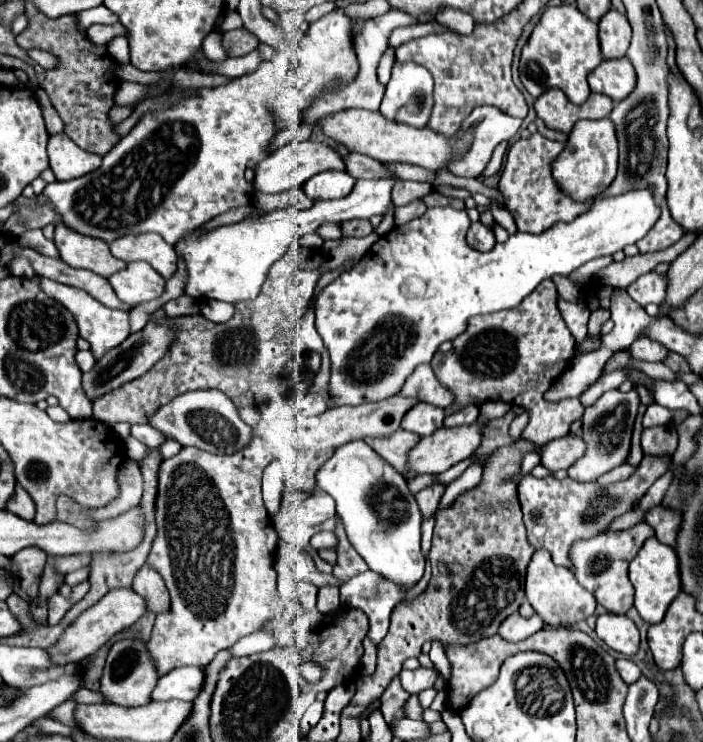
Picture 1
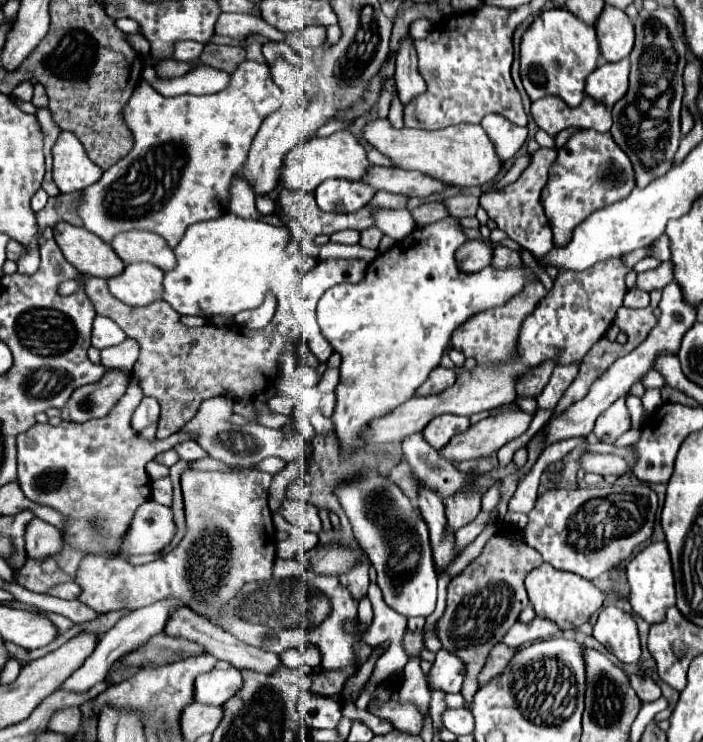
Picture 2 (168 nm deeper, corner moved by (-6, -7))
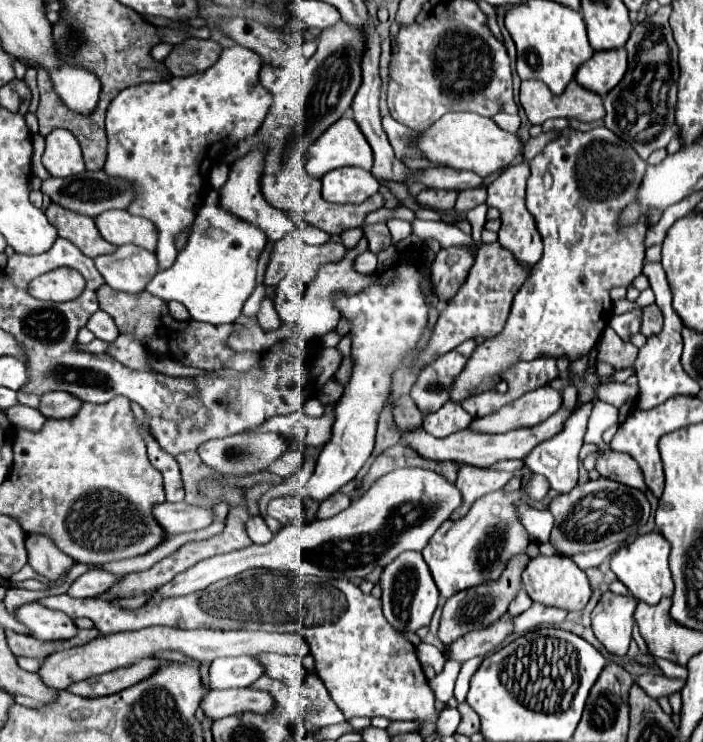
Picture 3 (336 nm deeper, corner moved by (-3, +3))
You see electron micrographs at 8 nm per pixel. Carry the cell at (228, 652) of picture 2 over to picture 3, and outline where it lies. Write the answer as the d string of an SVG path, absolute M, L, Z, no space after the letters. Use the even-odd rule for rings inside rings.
M260 654L258 658L266 664L266 676L284 682L290 688L300 690L306 678L306 670L302 668L302 660L298 656L284 654Z

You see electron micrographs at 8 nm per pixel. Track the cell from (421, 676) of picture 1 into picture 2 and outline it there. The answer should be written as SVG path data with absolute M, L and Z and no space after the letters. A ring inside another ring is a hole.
M445 650L437 652L437 658L427 674L429 688L431 690L443 690L443 692L459 692L463 684L463 662L455 658L453 654L447 654Z

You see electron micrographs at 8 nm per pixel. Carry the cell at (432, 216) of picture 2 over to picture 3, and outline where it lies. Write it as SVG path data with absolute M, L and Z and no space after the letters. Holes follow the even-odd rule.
M428 188L424 192L418 194L418 202L424 204L424 206L432 206L432 208L454 208L456 204L456 196L458 192L456 190L438 190L438 188Z

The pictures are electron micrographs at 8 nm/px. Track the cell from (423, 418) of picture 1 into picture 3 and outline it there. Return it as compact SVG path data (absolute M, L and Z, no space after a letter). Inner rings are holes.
M446 402L440 410L428 414L422 426L434 438L446 438L454 432L468 428L470 422L472 422L472 416L458 402Z

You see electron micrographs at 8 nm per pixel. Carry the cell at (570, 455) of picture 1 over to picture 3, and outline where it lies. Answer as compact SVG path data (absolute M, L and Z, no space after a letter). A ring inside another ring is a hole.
M614 450L608 452L608 454L602 452L600 458L598 458L598 464L596 464L596 470L604 478L616 480L616 482L620 482L624 486L630 486L630 488L638 488L644 494L648 492L648 488L644 484L644 474L642 474L640 466L628 454L614 452Z

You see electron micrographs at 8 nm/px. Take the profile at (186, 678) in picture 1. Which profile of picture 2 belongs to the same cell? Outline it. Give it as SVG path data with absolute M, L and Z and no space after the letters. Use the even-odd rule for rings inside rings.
M237 668L213 670L199 674L193 688L193 700L207 706L221 706L231 698L241 686L241 674Z

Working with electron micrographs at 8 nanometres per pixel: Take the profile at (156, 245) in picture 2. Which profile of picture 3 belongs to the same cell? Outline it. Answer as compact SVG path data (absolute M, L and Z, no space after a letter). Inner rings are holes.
M108 210L94 218L100 236L114 244L136 244L146 250L156 248L156 228L152 228L150 220L140 216L132 216L126 210Z

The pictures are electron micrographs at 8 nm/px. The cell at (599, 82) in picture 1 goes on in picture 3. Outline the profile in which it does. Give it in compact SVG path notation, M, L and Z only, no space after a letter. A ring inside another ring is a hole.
M624 48L594 52L594 56L578 68L576 82L580 86L604 96L622 80L626 68L628 68L628 64L626 64Z

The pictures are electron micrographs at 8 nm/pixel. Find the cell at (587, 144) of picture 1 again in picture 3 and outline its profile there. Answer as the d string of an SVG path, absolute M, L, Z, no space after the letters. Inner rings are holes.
M606 126L592 128L588 132L568 128L562 130L558 140L550 142L540 154L536 154L528 166L530 176L526 188L526 208L536 220L536 228L544 244L544 254L538 264L532 266L528 280L514 296L504 330L496 338L480 344L468 358L464 372L454 380L450 396L454 402L462 402L464 398L494 390L500 382L500 372L508 370L516 362L534 360L540 356L558 358L562 354L566 354L572 362L586 354L596 346L600 334L612 318L612 300L608 292L614 286L630 286L632 280L642 274L642 260L646 250L644 238L648 230L648 226L644 226L646 220L640 216L636 224L620 228L620 214L628 204L638 200L636 194L646 172L646 162L632 146L628 146Z

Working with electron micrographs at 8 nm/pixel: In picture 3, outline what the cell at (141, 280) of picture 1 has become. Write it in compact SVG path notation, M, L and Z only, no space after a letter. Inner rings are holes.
M136 244L118 246L112 254L96 256L94 264L108 286L130 294L144 290L144 284L148 284L158 270L154 252L148 252Z

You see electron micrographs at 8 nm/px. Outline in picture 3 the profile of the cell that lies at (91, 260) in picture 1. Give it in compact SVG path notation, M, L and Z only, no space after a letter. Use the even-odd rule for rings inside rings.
M50 202L50 206L46 208L46 218L56 224L58 228L58 236L70 240L72 244L76 244L86 256L96 258L100 254L110 254L116 250L116 246L108 244L94 226L94 220L84 216L84 214L76 214L72 210L66 210L54 202Z

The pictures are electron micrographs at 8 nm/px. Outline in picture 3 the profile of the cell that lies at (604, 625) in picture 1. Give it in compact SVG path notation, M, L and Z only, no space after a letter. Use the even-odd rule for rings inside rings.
M604 592L592 610L592 630L610 654L624 656L628 652L634 626L632 612L636 604L638 602L632 596Z

